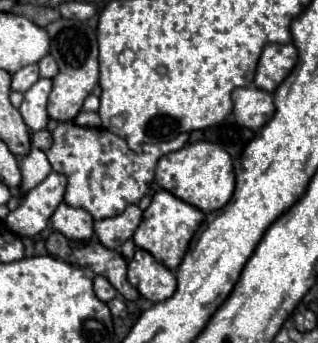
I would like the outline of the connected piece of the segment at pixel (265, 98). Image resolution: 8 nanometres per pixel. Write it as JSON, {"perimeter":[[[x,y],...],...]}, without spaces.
{"perimeter":[[[256,86],[236,88],[232,92],[232,100],[234,100],[234,116],[236,116],[236,122],[240,126],[244,126],[244,128],[258,130],[274,114],[272,94],[256,88]]]}

